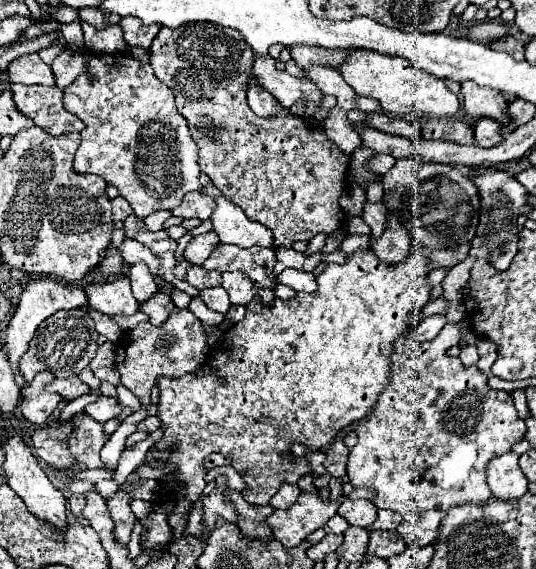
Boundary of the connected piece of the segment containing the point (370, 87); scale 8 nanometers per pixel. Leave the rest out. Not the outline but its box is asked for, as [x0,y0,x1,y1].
[339,50,459,118]

